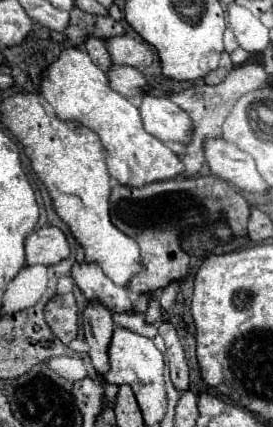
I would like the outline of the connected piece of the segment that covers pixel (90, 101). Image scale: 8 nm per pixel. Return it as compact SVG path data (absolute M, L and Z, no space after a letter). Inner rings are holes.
M75 47L65 49L61 53L61 57L53 65L49 65L49 69L45 69L39 93L35 93L35 95L39 95L39 103L43 105L43 109L45 109L45 113L49 117L57 117L57 119L63 119L63 121L77 121L79 125L89 127L91 131L95 131L99 135L103 147L107 149L109 173L121 185L125 185L125 187L143 187L143 185L149 185L149 183L175 179L175 177L179 177L185 171L185 165L181 163L181 159L177 163L177 153L169 145L165 145L163 141L159 141L157 137L149 135L143 129L139 109L127 97L121 97L117 91L111 89L107 73L101 71L89 59L89 55L83 49L75 49Z

